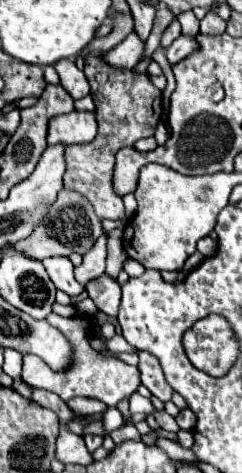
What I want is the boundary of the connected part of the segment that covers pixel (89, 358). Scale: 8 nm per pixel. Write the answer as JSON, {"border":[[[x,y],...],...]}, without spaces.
{"border":[[[49,315],[47,321],[51,325],[55,325],[57,329],[61,329],[63,335],[67,335],[67,339],[73,343],[75,349],[75,367],[69,367],[63,373],[53,373],[49,371],[49,367],[45,367],[43,361],[35,361],[35,355],[25,355],[23,357],[23,371],[21,371],[21,379],[35,387],[35,389],[45,389],[51,391],[55,395],[59,395],[65,403],[73,397],[89,397],[89,399],[99,399],[103,401],[107,407],[117,407],[119,401],[131,397],[137,387],[139,387],[139,369],[127,363],[121,363],[119,359],[113,357],[103,357],[101,353],[97,353],[91,345],[91,321],[89,319],[79,319],[79,317],[59,317],[59,315]]]}

